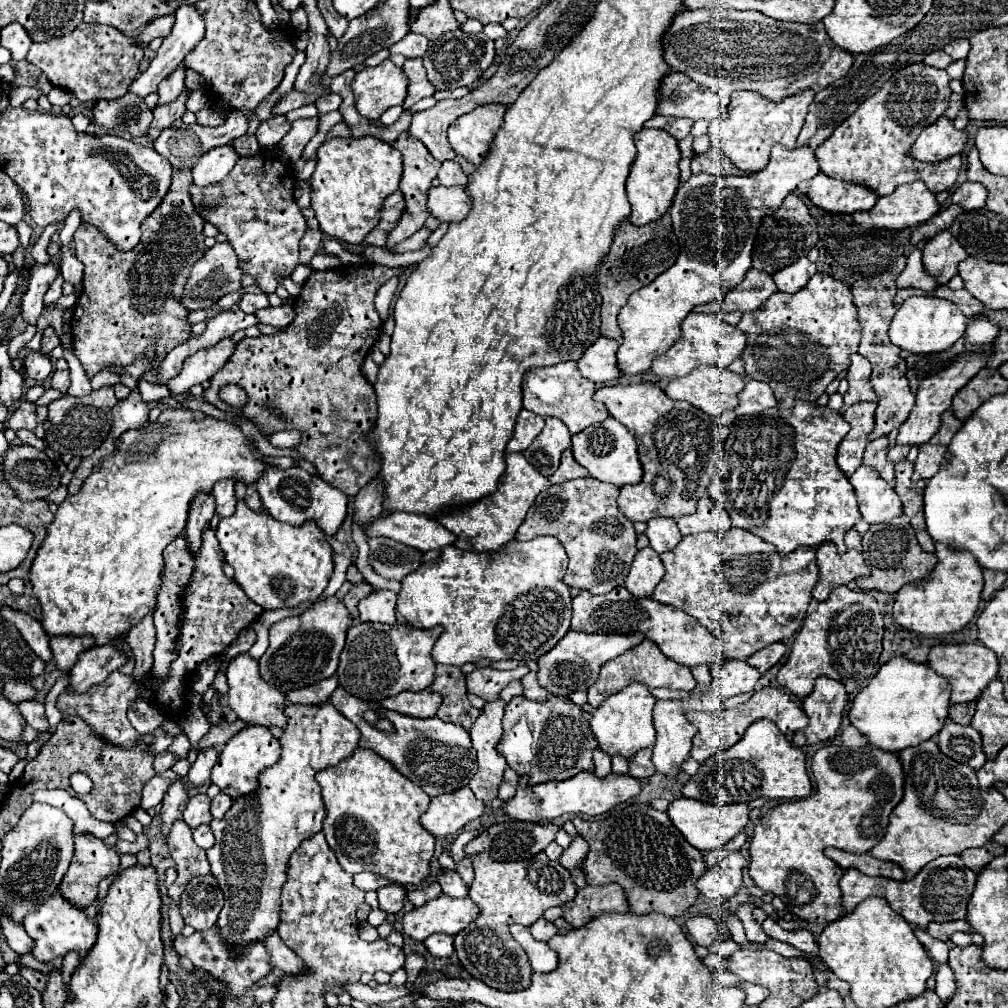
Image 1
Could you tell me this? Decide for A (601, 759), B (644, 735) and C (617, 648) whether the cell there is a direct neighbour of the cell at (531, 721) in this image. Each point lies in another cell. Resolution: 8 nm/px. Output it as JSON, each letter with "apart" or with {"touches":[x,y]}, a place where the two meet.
{"A":{"touches":[593,760]},"B":{"touches":[592,733]},"C":{"touches":[558,694]}}

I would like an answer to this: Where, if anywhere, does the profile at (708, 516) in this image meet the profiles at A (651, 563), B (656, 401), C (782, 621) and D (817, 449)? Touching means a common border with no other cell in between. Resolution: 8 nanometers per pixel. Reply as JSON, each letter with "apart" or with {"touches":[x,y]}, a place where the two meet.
{"A":"apart","B":{"touches":[696,507]},"C":{"touches":[708,531]},"D":{"touches":[721,507]}}

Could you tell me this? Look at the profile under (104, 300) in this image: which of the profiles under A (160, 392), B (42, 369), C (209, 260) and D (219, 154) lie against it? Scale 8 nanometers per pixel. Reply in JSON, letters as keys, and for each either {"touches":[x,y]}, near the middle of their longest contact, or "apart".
{"A":{"touches":[147,380]},"B":"apart","C":{"touches":[185,282]},"D":{"touches":[192,176]}}

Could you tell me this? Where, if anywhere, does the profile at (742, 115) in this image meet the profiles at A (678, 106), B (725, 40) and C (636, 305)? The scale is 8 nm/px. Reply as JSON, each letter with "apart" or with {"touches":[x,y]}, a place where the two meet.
{"A":{"touches":[728,105]},"B":{"touches":[770,99]},"C":{"touches":[769,157]}}

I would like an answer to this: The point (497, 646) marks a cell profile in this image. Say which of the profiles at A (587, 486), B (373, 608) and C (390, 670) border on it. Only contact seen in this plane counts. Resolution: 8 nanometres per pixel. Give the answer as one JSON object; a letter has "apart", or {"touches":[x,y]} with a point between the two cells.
{"A":{"touches":[563,549]},"B":{"touches":[396,602]},"C":{"touches":[429,628]}}

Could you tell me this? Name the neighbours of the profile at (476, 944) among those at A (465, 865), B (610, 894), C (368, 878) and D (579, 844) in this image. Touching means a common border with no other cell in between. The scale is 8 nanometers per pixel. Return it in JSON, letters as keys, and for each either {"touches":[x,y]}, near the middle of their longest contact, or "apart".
{"A":{"touches":[473,872]},"B":{"touches":[570,899]},"C":"apart","D":{"touches":[563,866]}}

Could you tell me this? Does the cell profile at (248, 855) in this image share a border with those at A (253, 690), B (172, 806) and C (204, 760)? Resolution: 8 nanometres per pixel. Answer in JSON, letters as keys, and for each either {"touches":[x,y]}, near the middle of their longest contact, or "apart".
{"A":{"touches":[285,716]},"B":"apart","C":"apart"}

